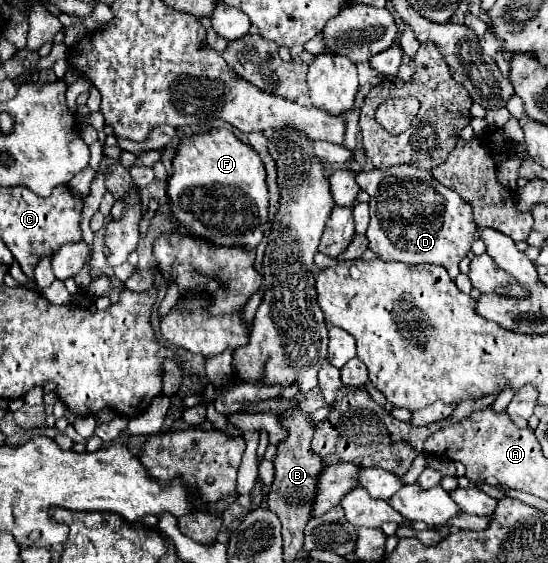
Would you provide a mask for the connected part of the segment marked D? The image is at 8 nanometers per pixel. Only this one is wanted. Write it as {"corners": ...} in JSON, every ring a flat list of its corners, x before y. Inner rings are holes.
{"corners":[[394,165,388,169,370,169,362,171,356,177,358,185,370,195,370,225,366,231,366,237,370,241,370,249,378,253,384,261,400,261,406,265,418,265,418,263,434,263,442,265,452,279,456,279,458,263,466,253,470,251,470,245,474,239,478,239,478,225,474,223,470,205,462,201,454,191,440,185,432,179,430,171,418,171,414,167,406,165],[404,205,412,205,412,211,406,211]]}

